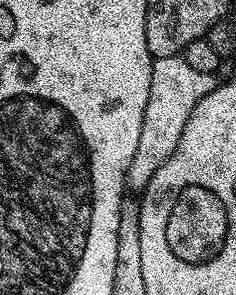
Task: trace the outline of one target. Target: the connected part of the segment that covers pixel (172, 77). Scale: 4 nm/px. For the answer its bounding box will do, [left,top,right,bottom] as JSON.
[125,54,218,194]

